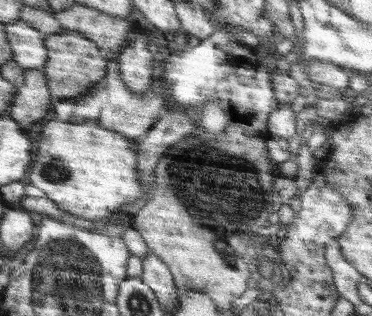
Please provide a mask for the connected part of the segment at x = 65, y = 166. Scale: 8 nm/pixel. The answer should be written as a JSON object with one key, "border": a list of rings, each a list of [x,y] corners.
{"border":[[[47,121],[40,141],[34,146],[34,159],[25,182],[44,191],[44,197],[62,210],[87,220],[103,221],[122,205],[139,207],[148,199],[150,189],[146,191],[138,182],[138,143],[94,121],[81,124]]]}

